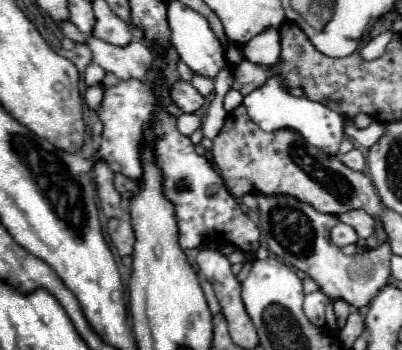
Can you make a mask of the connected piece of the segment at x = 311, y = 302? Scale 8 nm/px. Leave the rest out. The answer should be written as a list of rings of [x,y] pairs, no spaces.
[[[316,291],[316,293],[310,293],[310,295],[304,297],[304,313],[306,313],[306,317],[310,319],[312,325],[326,327],[324,309],[326,309],[328,303],[330,303],[330,299],[322,291]]]

